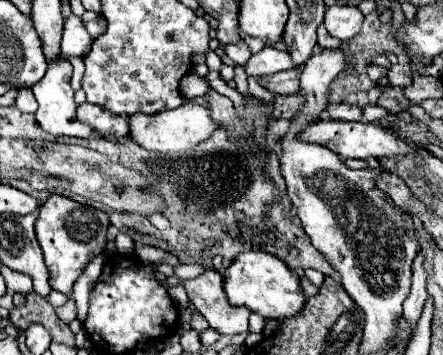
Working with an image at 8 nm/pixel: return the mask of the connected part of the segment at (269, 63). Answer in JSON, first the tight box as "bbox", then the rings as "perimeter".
{"bbox":[246,48,294,76],"perimeter":[[[262,48],[258,54],[252,54],[246,62],[246,74],[250,76],[262,76],[262,74],[274,74],[282,70],[294,68],[294,62],[286,52],[280,52],[276,48]]]}

